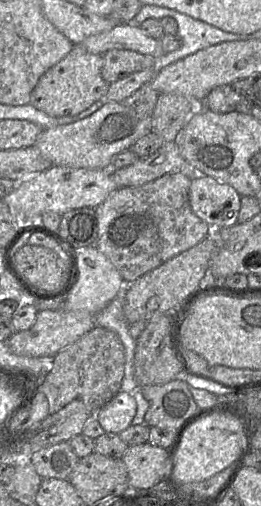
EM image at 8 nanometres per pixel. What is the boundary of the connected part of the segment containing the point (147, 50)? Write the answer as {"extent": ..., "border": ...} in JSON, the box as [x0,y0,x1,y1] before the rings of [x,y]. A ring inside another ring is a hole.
{"extent":[81,23,165,57],"border":[[[119,23],[110,30],[85,38],[81,45],[90,53],[105,54],[113,49],[126,49],[159,57],[165,52],[160,39],[145,34],[140,26]]]}

